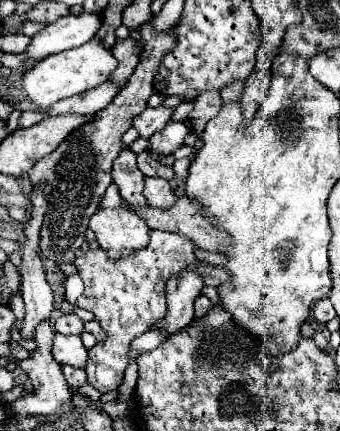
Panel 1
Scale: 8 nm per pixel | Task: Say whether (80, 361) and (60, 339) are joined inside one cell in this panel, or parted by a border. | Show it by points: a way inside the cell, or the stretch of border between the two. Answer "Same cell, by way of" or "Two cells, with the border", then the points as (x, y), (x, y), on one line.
Same cell, by way of (72, 352)

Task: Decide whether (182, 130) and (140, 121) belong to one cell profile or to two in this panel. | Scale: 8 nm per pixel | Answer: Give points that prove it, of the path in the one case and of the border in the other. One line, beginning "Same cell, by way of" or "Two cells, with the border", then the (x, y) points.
Two cells, with the border (148, 141), (149, 138), (153, 136), (153, 134), (160, 132), (171, 121)

